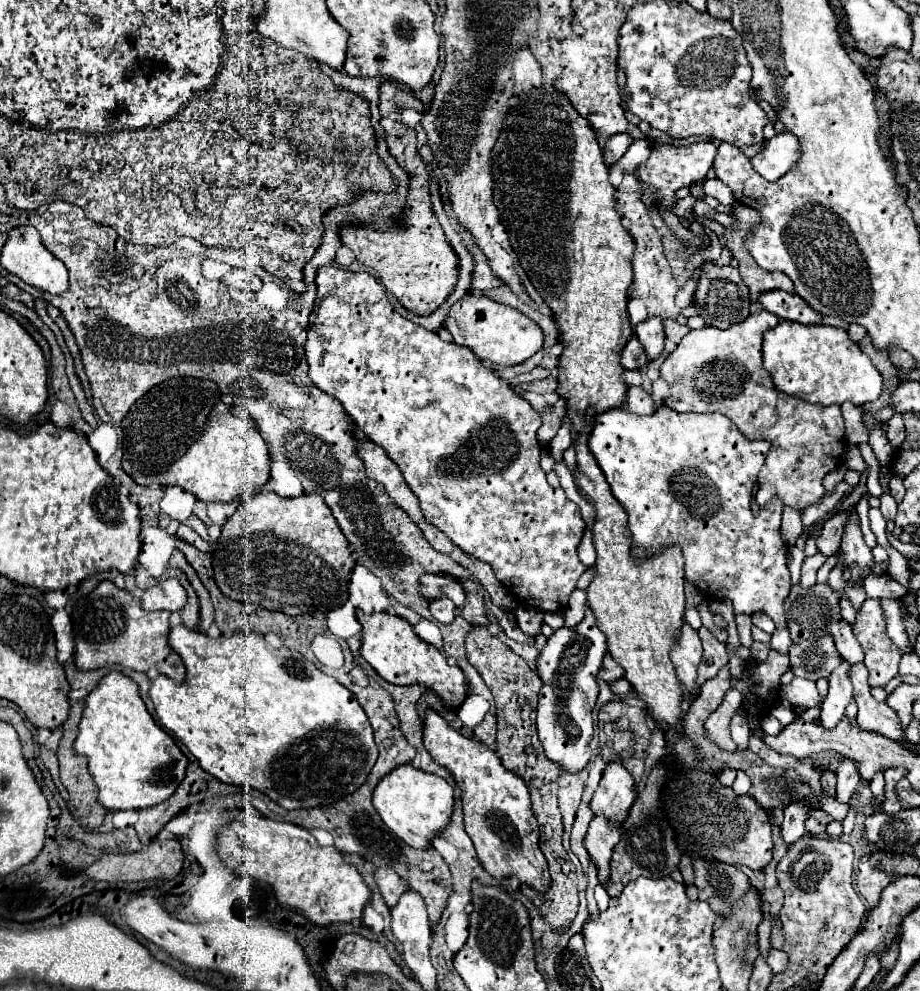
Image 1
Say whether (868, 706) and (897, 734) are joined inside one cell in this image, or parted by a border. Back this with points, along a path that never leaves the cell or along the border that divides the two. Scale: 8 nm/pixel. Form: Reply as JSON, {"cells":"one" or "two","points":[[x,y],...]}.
{"cells":"one","points":[[884,721]]}

